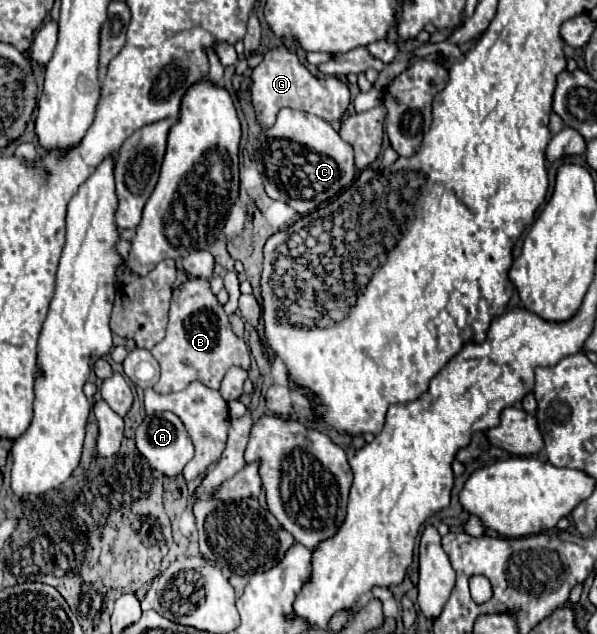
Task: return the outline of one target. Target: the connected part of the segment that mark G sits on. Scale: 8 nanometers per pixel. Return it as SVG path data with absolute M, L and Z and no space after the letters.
M279 45L269 49L263 61L251 73L251 103L257 115L257 123L261 125L261 129L267 129L271 127L271 123L275 123L275 115L283 107L307 109L309 113L329 123L341 121L343 115L347 113L347 103L351 103L351 99L349 99L347 83L343 83L337 77L319 79L311 75L309 69L293 51L289 51L285 45Z

